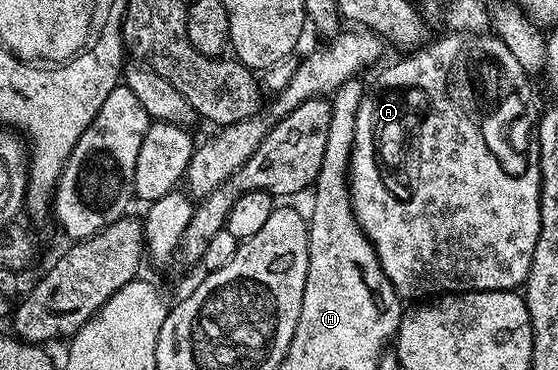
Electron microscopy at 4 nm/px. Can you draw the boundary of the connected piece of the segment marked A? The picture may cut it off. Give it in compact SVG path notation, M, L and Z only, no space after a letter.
M449 32L449 33L446 33L446 35L447 35L447 36L446 36L446 38L441 38L441 39L439 39L439 40L438 40L438 42L434 42L434 40L433 40L433 41L430 41L430 42L429 42L429 43L428 43L428 44L425 44L425 45L423 45L423 46L421 46L421 47L420 47L420 48L417 48L417 49L414 49L414 50L413 50L413 51L412 51L412 52L409 52L409 53L406 53L406 54L405 54L405 55L404 55L404 56L401 56L401 57L403 57L403 58L401 58L401 59L399 59L399 60L398 60L398 62L393 62L393 63L391 63L391 64L390 64L390 66L389 66L389 67L387 67L387 68L386 68L386 70L385 70L385 71L383 71L383 72L382 72L382 74L381 74L381 75L379 75L379 76L378 76L378 78L377 78L377 79L375 79L375 80L374 80L374 82L373 82L373 87L372 87L372 86L371 86L371 85L370 85L370 86L369 86L369 87L368 87L368 89L366 89L366 92L365 92L365 99L363 99L363 100L362 100L362 101L361 101L361 104L360 104L360 106L359 106L359 112L358 112L358 113L357 113L357 119L356 119L356 120L355 120L355 140L354 140L354 141L353 141L353 151L352 151L352 152L351 152L351 156L350 156L350 157L349 157L349 195L351 195L351 196L352 196L352 198L353 198L353 211L354 211L354 212L355 212L355 216L356 216L356 217L357 217L357 223L358 223L358 224L359 224L359 225L360 225L360 226L361 226L361 230L362 230L362 232L363 232L363 233L364 233L364 234L365 234L365 235L367 235L367 237L369 237L369 243L370 243L370 244L371 244L371 245L372 245L372 246L373 246L373 247L374 247L374 248L375 248L375 252L376 252L376 253L377 253L377 259L378 259L378 260L379 260L379 264L380 264L380 265L381 265L381 267L382 267L382 268L383 268L383 272L384 272L384 273L385 273L385 275L386 275L386 276L388 276L388 278L389 278L389 282L390 282L390 284L392 284L392 286L393 286L393 288L394 288L394 290L396 290L396 291L397 291L397 293L398 293L398 295L400 295L400 297L401 297L401 298L402 298L402 299L405 299L405 300L408 300L408 298L417 298L417 299L413 299L413 300L421 300L421 299L424 299L424 298L425 298L425 297L426 297L426 296L440 296L440 295L442 295L442 294L444 294L444 293L446 293L446 292L464 292L464 291L467 291L467 290L517 290L517 289L518 289L518 288L521 288L521 287L524 287L524 285L525 285L525 282L526 282L526 281L527 281L527 280L528 280L528 278L529 278L529 273L530 273L530 272L531 272L531 264L532 264L532 263L533 263L533 257L534 257L534 256L535 256L535 244L536 244L536 243L537 243L537 241L538 241L538 240L539 240L539 228L540 228L540 227L541 227L541 153L540 153L540 152L539 152L539 140L538 140L538 139L537 139L537 124L538 124L538 121L539 121L539 106L538 106L538 110L537 110L537 102L536 102L536 100L535 100L535 99L533 99L533 86L532 86L532 84L531 84L531 83L529 83L529 78L530 78L530 75L529 75L529 74L528 74L528 73L527 73L527 71L525 71L525 69L524 69L524 68L523 68L523 64L519 64L519 60L515 60L515 56L511 56L511 48L507 48L507 44L503 44L503 40L502 40L502 39L501 39L501 38L499 38L499 37L496 37L496 36L494 36L494 35L493 35L493 34L492 34L492 33L489 33L489 32L486 32L486 33L484 33L484 34L458 34L458 33L456 33L456 32Z

